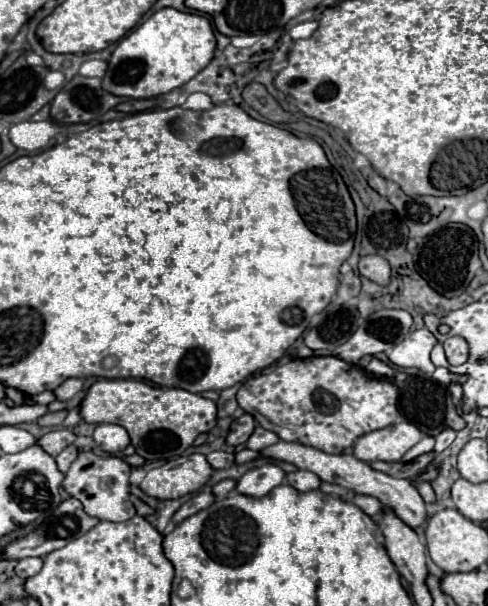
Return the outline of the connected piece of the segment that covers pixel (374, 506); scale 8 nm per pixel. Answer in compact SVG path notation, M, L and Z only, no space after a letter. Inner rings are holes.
M354 496L352 498L352 502L358 506L358 508L362 508L368 516L376 516L376 514L380 514L382 512L382 504L378 502L378 498L372 498L372 496Z

